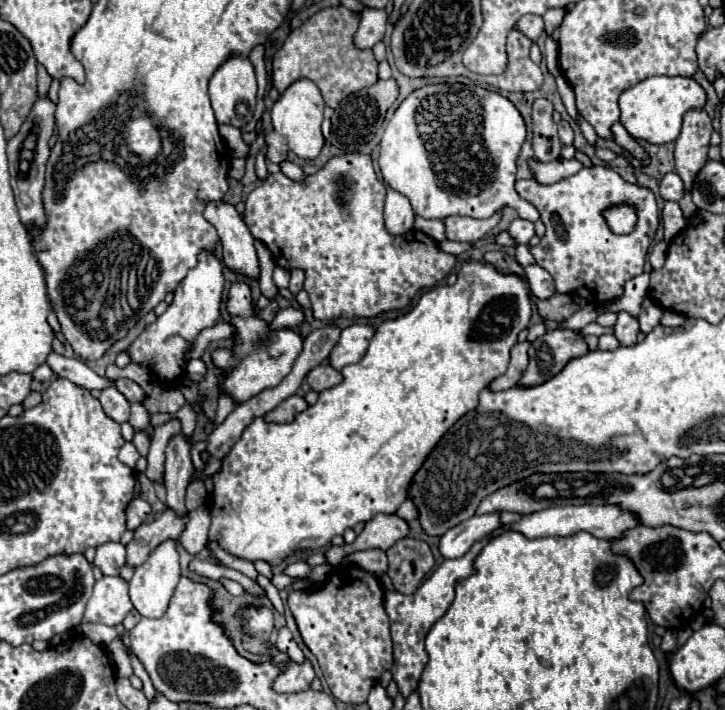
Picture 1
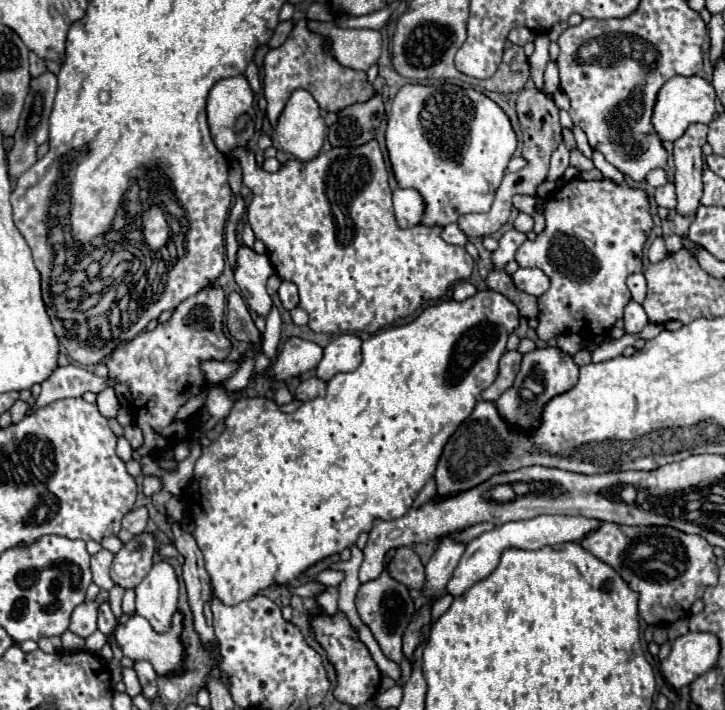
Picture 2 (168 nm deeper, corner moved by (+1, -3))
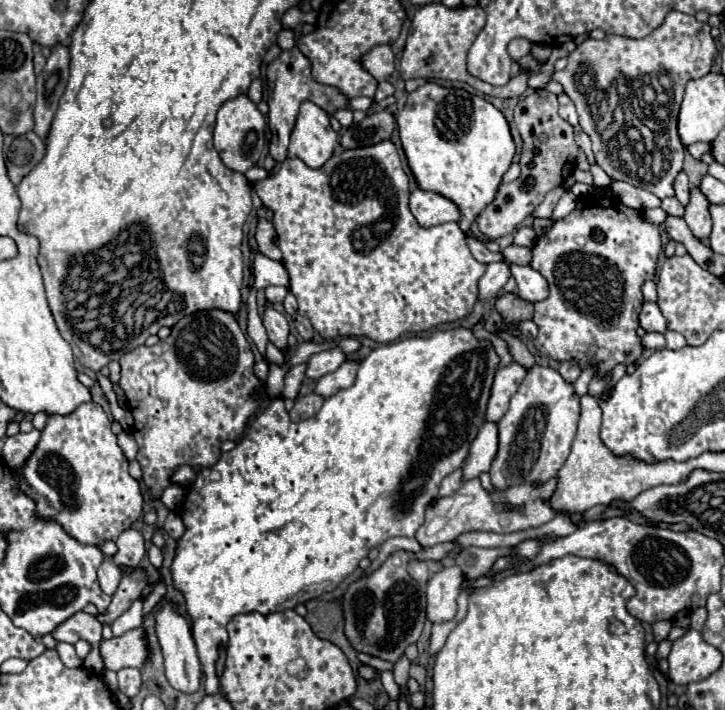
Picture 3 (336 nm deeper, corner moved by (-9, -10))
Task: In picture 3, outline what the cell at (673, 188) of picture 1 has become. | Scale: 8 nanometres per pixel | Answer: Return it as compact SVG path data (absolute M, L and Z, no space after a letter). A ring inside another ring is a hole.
M665 198L663 204L661 204L661 208L667 214L671 214L671 216L683 216L683 206L681 206L681 202L677 198Z

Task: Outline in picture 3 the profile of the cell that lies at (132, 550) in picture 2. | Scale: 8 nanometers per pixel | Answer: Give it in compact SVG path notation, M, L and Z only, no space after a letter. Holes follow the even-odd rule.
M133 570L133 574L125 574L121 578L117 592L111 596L111 604L109 604L107 612L97 614L97 620L101 624L113 624L113 620L117 620L135 600L141 598L141 590L145 584L147 584L147 578L145 578L143 570Z

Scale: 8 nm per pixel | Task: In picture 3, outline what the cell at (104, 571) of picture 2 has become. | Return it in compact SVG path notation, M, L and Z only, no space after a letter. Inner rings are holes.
M105 558L103 564L99 566L99 586L105 594L113 594L115 588L119 586L119 580L123 576L123 572L119 570L119 566L111 560L111 558Z

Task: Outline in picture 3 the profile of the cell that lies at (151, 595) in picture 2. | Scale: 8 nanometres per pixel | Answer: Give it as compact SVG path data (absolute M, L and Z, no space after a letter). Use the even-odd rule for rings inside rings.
M163 602L161 610L155 614L155 628L157 628L157 638L163 650L163 658L165 658L165 672L167 672L167 680L169 684L185 694L193 694L199 690L201 686L201 664L197 658L197 650L195 650L195 642L189 630L187 620L177 612L177 606L171 602Z

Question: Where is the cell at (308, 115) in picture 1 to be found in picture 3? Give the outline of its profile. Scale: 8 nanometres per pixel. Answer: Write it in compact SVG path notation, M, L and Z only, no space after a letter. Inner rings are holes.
M303 102L291 132L289 156L303 160L309 168L321 168L331 158L335 144L337 132L329 124L329 114L313 102Z

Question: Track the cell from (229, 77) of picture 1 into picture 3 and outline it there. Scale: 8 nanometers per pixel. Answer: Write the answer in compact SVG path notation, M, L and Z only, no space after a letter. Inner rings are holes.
M245 94L225 102L219 108L217 124L215 124L215 148L223 164L233 172L245 174L249 168L253 168L259 162L265 150L265 118Z

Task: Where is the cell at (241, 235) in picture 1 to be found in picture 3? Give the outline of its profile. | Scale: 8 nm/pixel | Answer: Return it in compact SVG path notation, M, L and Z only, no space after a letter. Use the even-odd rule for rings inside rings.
M267 308L263 312L263 324L267 328L267 336L269 336L269 342L275 344L279 350L287 352L287 336L289 336L289 324L285 320L283 314L279 314L277 310L273 308Z

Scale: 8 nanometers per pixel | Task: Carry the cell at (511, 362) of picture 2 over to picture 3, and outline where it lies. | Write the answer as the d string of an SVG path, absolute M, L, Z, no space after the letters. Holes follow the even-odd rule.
M515 362L497 370L493 388L491 388L491 398L487 404L487 414L485 414L487 422L499 422L505 416L505 412L509 408L509 400L517 392L525 374L527 374L527 370Z

